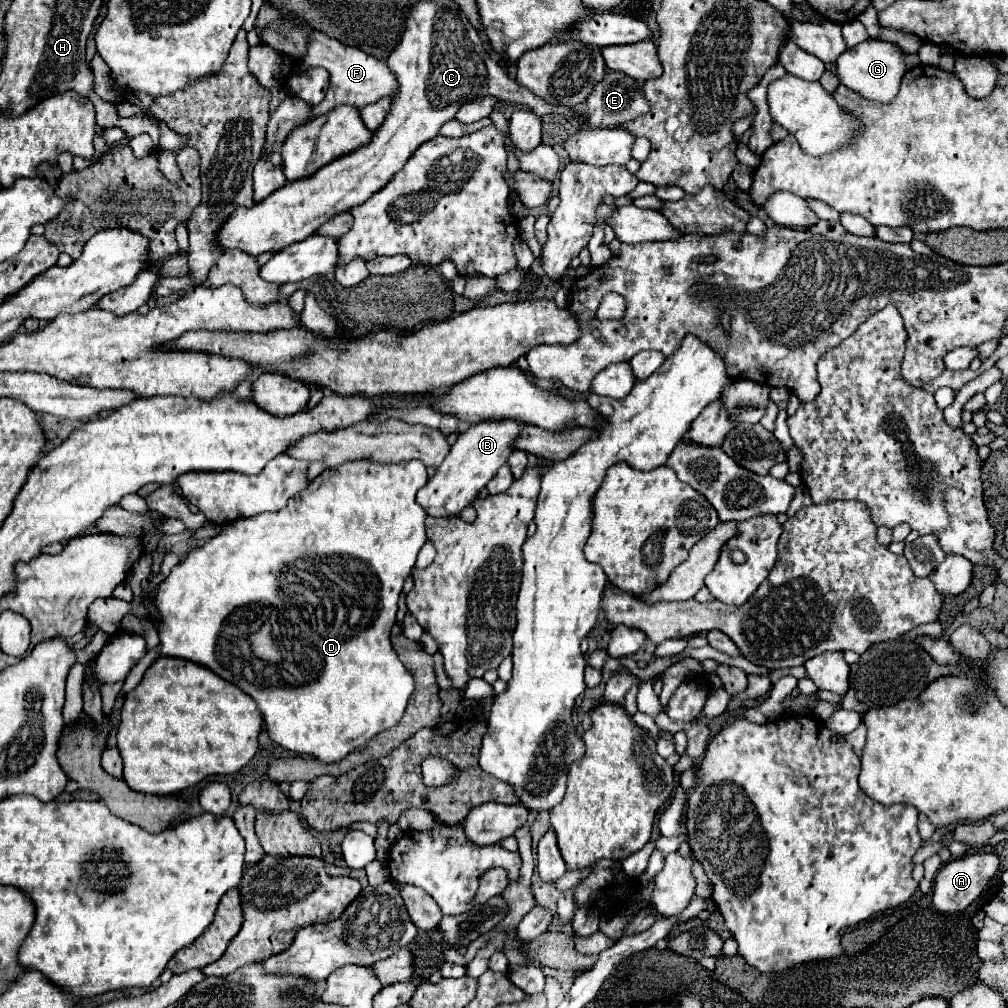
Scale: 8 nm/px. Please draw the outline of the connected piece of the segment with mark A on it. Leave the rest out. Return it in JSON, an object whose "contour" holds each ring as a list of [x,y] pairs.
{"contour":[[[975,852],[965,858],[947,862],[935,876],[933,906],[941,912],[951,912],[951,914],[965,910],[985,890],[987,882],[993,878],[997,868],[999,868],[999,858],[995,854],[985,854],[985,852]]]}

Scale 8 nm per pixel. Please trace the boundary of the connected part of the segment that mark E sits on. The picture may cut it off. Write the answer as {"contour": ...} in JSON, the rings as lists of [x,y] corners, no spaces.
{"contour":[[[609,70],[605,74],[605,80],[601,80],[601,84],[597,84],[597,88],[593,88],[593,92],[583,102],[577,132],[601,130],[601,128],[617,128],[617,126],[623,126],[629,120],[635,120],[637,116],[647,114],[651,104],[649,104],[649,100],[645,100],[641,88],[643,88],[641,80],[633,80],[631,76],[625,76],[623,72]]]}

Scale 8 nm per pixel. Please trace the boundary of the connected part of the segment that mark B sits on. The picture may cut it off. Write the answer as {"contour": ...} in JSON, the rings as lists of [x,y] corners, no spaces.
{"contour":[[[483,420],[481,424],[469,426],[459,434],[435,476],[429,478],[429,482],[417,492],[417,502],[427,510],[429,516],[459,516],[459,512],[475,500],[477,492],[485,488],[485,484],[507,462],[513,452],[513,440],[521,428],[527,428],[527,424],[521,424],[519,420]]]}

